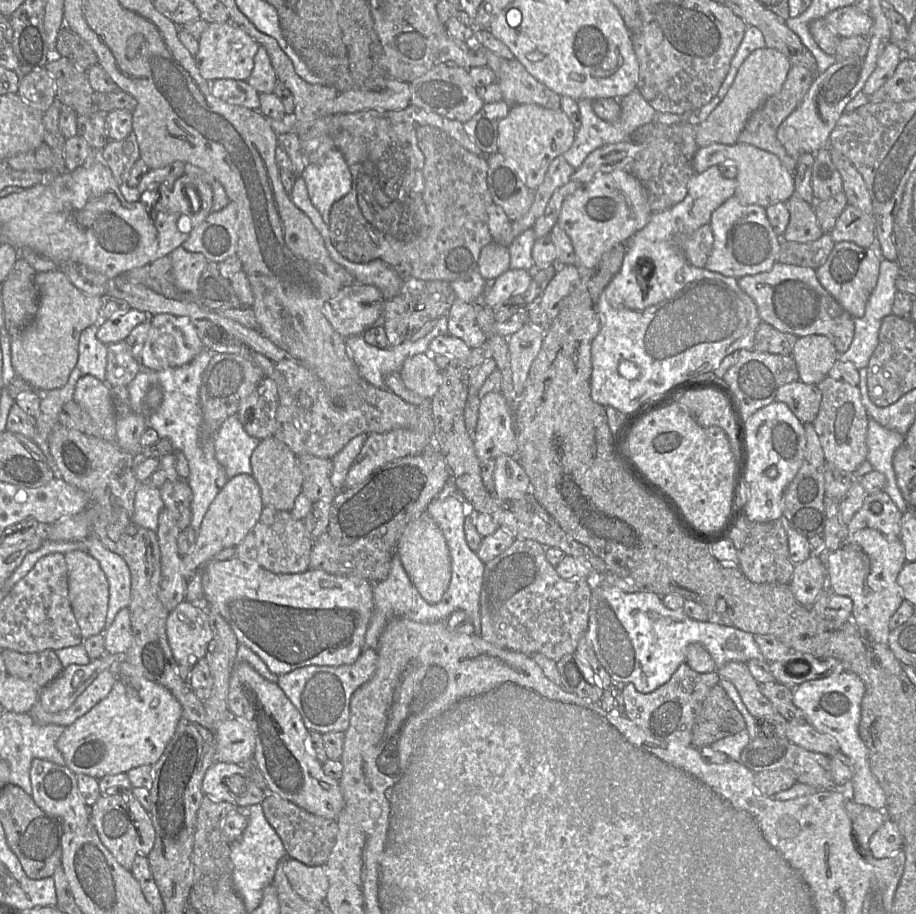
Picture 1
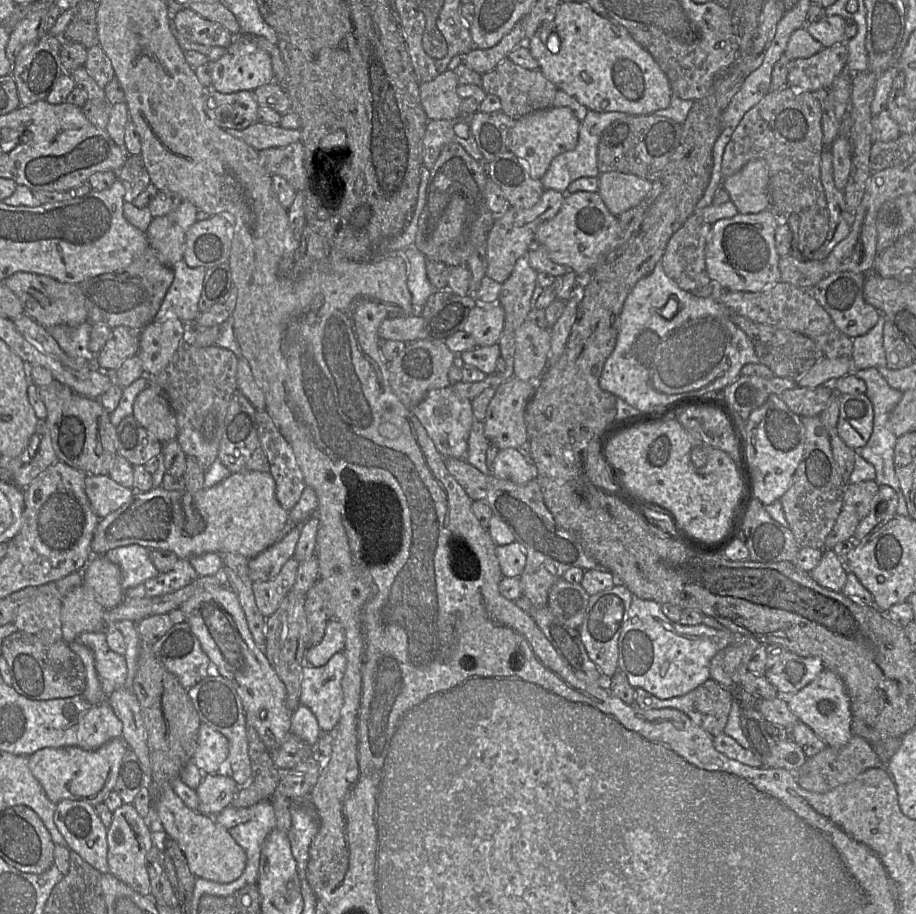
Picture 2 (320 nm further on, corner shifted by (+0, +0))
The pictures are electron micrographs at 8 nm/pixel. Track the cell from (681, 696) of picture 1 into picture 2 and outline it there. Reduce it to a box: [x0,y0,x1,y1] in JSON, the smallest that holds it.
[635,679,732,737]

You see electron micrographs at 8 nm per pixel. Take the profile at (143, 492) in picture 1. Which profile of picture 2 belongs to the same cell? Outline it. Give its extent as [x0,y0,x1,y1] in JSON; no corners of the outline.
[105,544,160,590]

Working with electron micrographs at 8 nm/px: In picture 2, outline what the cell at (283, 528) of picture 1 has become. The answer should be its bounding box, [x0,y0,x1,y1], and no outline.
[253,557,299,618]

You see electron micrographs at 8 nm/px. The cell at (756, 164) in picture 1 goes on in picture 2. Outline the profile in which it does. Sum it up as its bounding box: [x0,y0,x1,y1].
[722,159,771,213]

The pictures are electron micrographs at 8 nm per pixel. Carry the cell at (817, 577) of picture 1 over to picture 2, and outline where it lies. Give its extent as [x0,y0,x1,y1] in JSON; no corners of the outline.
[810,549,848,592]

